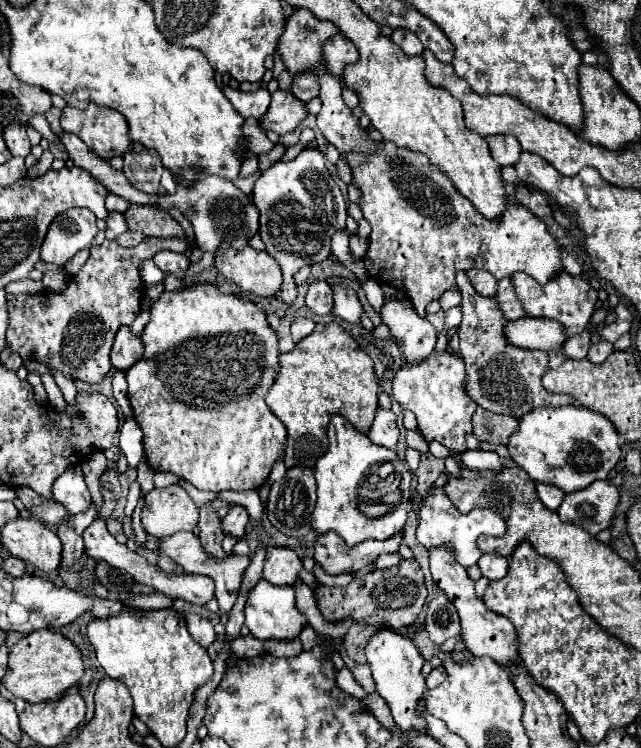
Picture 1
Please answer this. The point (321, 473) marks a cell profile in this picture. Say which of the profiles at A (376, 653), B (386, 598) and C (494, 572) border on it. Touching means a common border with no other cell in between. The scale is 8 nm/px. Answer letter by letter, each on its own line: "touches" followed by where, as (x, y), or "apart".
A: apart
B: apart
C: apart

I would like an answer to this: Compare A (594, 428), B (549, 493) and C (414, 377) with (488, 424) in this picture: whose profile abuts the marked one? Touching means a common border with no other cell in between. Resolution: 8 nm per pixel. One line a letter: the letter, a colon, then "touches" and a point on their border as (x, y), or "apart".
A: touches (514, 433)
B: apart
C: touches (472, 419)

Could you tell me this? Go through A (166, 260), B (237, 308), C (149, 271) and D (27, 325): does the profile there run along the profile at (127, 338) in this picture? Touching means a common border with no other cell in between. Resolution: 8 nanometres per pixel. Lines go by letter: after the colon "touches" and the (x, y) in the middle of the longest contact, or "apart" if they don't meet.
A: apart
B: touches (141, 356)
C: apart
D: touches (114, 339)

